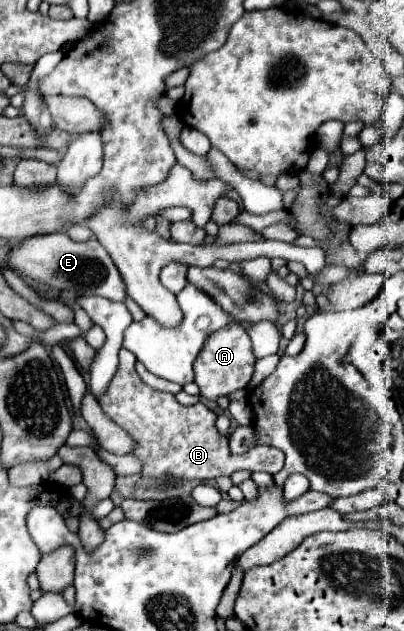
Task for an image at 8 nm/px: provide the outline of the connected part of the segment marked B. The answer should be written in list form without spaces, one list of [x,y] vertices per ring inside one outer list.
[[[120,349],[120,367],[114,375],[108,393],[100,397],[104,413],[126,429],[138,443],[134,455],[142,459],[142,475],[160,481],[184,481],[184,479],[216,479],[220,475],[232,475],[238,469],[266,471],[276,475],[284,467],[284,453],[270,445],[258,445],[246,455],[232,455],[228,439],[216,431],[216,413],[204,403],[194,407],[180,405],[172,393],[162,393],[148,387],[134,369],[136,357],[128,349]]]

